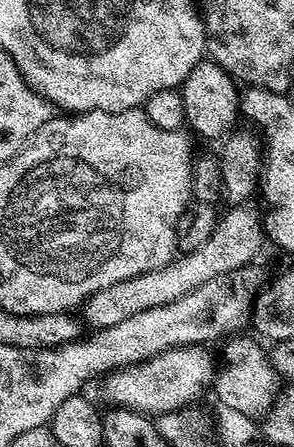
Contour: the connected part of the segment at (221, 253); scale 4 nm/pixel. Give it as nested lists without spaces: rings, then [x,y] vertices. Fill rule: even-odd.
[[[234,206],[228,211],[226,216],[219,217],[214,234],[210,234],[206,243],[198,246],[198,250],[177,255],[158,270],[126,278],[126,282],[114,282],[114,286],[106,286],[106,290],[95,292],[83,305],[83,319],[88,319],[96,330],[118,326],[118,322],[126,322],[126,318],[134,318],[134,314],[142,314],[144,310],[166,306],[214,278],[239,273],[239,268],[246,267],[260,252],[262,220],[258,212],[256,216],[252,206]]]

